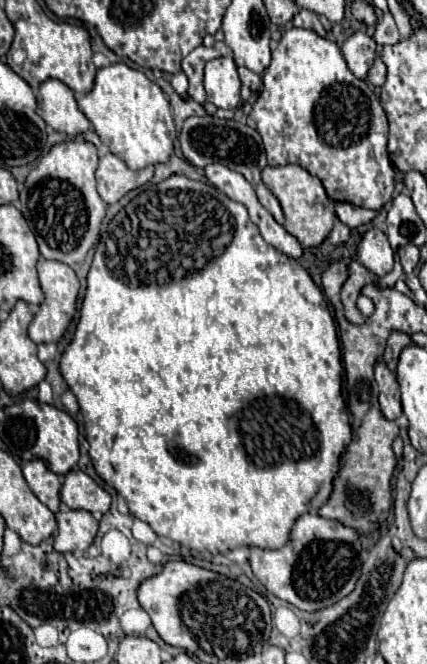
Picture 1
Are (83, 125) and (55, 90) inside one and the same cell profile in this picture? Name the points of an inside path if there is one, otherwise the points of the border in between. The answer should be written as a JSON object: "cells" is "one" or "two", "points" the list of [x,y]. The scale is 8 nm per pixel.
{"cells":"one","points":[[66,117]]}

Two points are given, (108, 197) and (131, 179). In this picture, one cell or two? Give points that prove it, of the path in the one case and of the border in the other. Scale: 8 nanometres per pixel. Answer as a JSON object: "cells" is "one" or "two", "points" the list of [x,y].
{"cells":"one","points":[[118,185]]}

